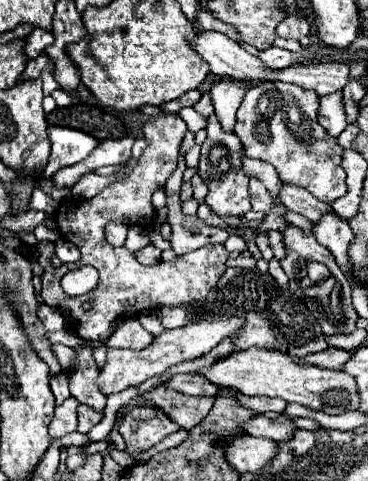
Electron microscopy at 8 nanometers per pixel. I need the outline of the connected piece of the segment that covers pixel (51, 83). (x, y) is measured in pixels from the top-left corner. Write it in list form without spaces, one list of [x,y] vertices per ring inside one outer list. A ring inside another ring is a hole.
[[[40,53],[38,57],[28,61],[22,79],[34,79],[36,75],[40,75],[44,81],[44,95],[52,95],[52,91],[60,89],[56,77],[54,77],[54,61],[46,53]]]

